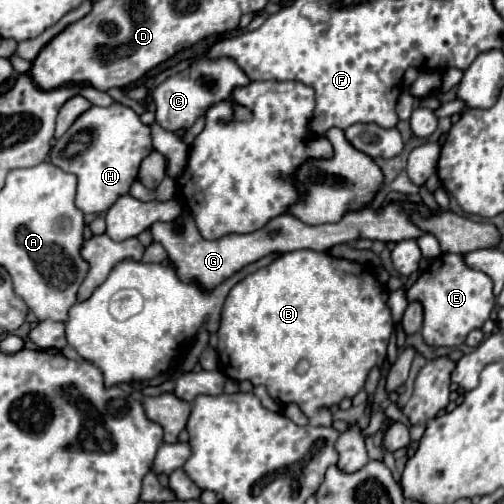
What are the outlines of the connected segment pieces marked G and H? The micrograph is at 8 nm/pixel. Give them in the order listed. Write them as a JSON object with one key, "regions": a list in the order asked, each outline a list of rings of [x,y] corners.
{"regions":[[[[393,200],[383,208],[373,208],[373,204],[367,204],[359,210],[349,210],[335,224],[311,226],[291,214],[281,214],[281,216],[273,218],[269,224],[265,224],[261,230],[255,230],[251,234],[227,234],[225,238],[219,238],[219,240],[205,240],[199,234],[199,230],[195,228],[191,214],[185,212],[183,214],[185,228],[181,234],[175,232],[175,224],[171,224],[171,222],[169,224],[155,222],[151,226],[151,234],[153,234],[153,240],[163,244],[163,248],[167,250],[171,262],[177,266],[179,278],[187,280],[187,282],[197,280],[201,284],[201,288],[205,292],[209,292],[215,286],[219,286],[221,282],[225,282],[229,276],[233,276],[235,272],[245,268],[247,264],[253,264],[271,252],[293,252],[293,250],[303,250],[303,248],[325,252],[335,244],[353,244],[361,238],[381,240],[381,242],[401,242],[407,238],[419,238],[425,232],[411,220],[413,212],[417,212],[423,218],[431,216],[431,210],[423,202]]],[[[113,104],[111,108],[91,106],[85,110],[57,140],[49,156],[57,168],[79,178],[77,208],[85,214],[99,214],[129,192],[131,184],[137,180],[141,160],[151,152],[151,126],[143,124],[133,108]]]]}

